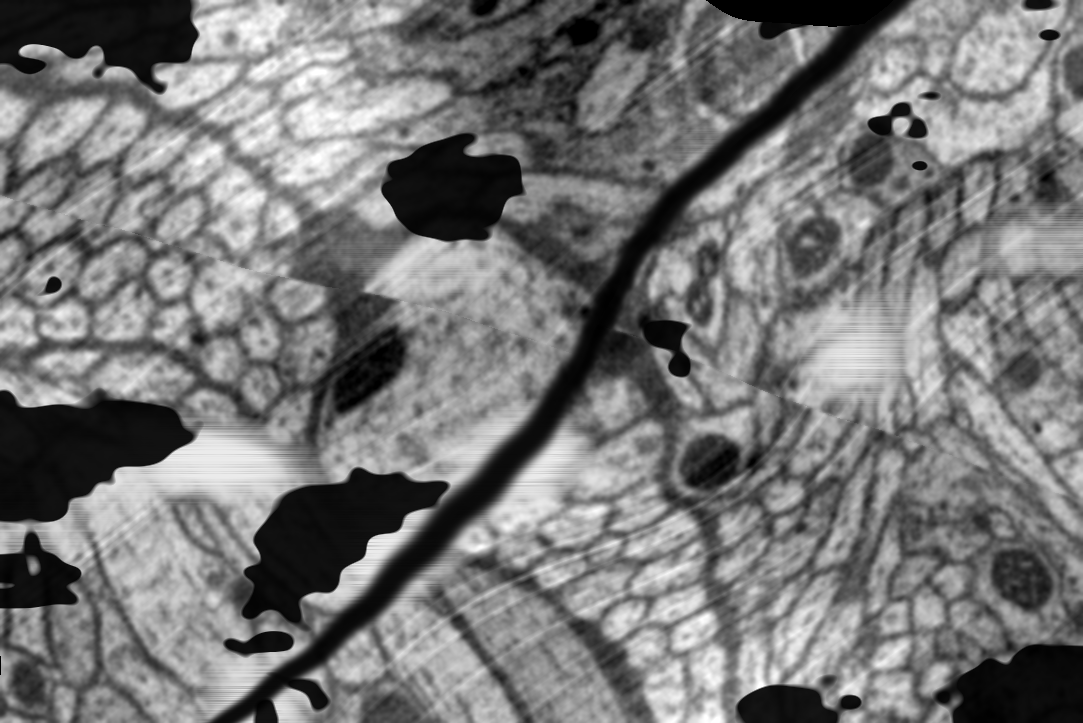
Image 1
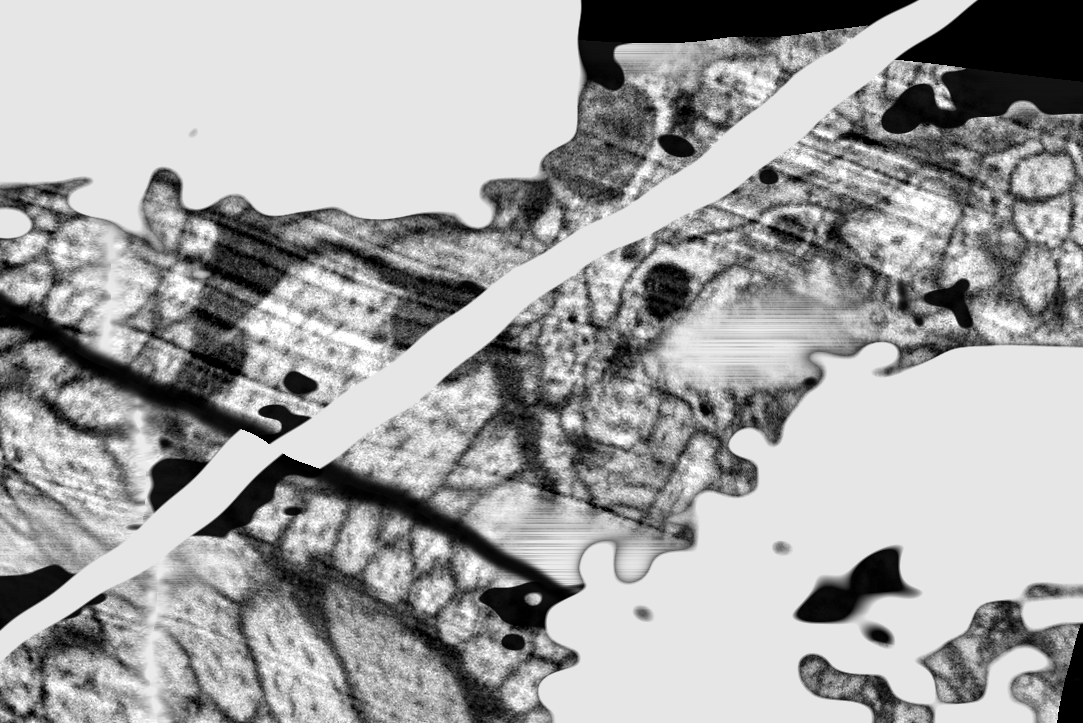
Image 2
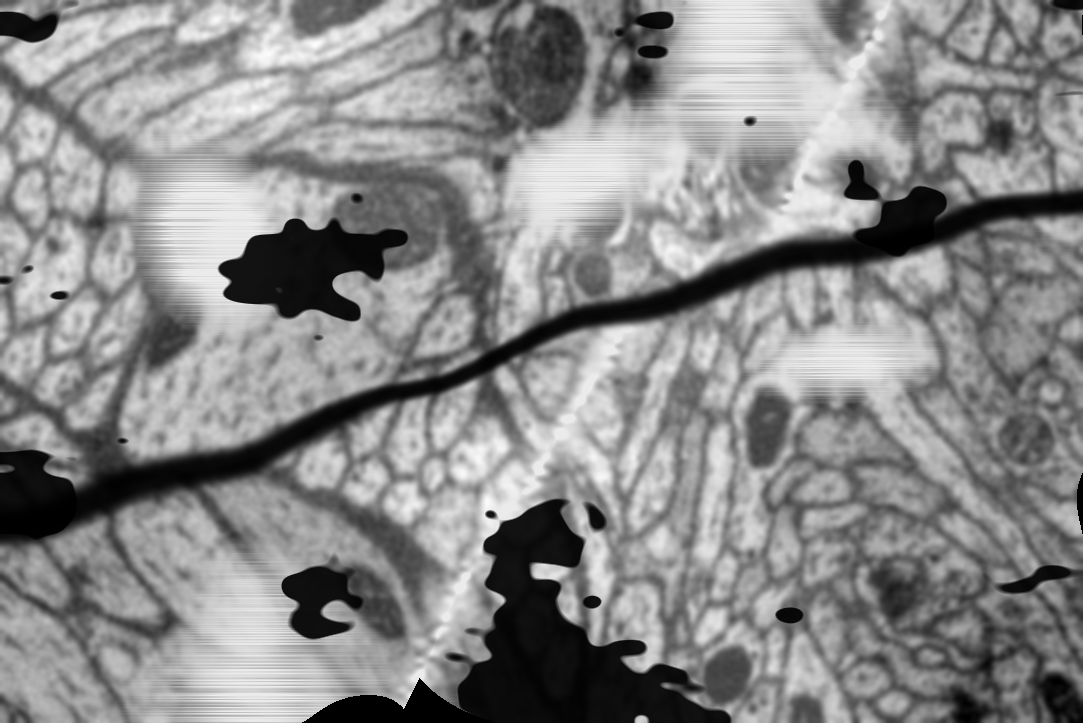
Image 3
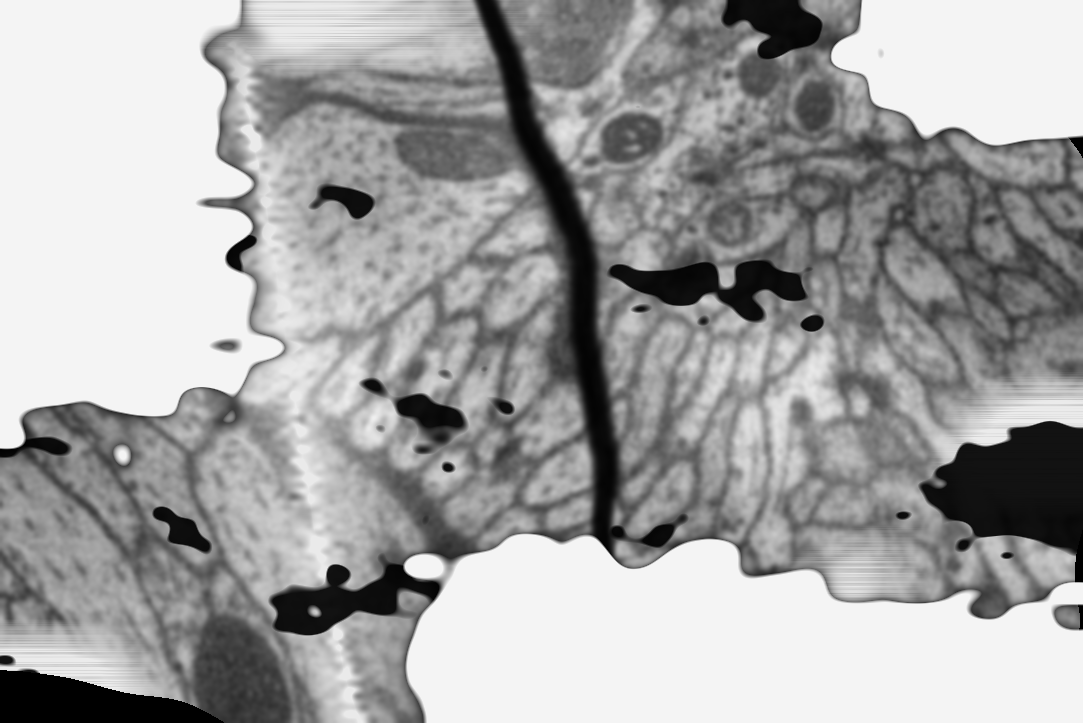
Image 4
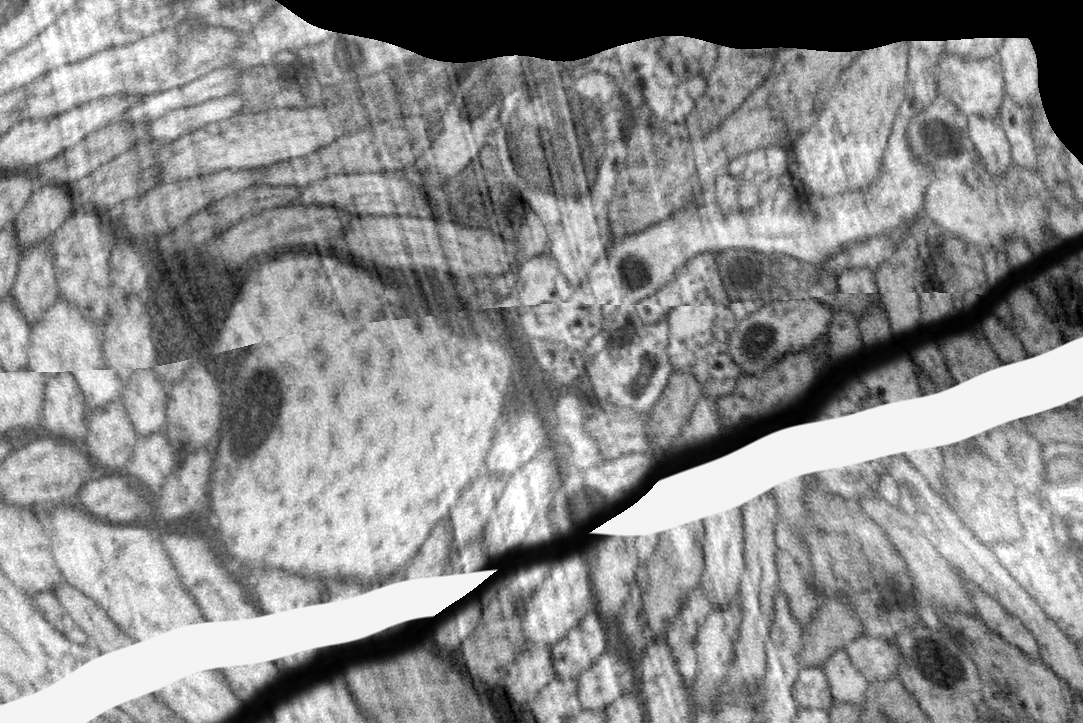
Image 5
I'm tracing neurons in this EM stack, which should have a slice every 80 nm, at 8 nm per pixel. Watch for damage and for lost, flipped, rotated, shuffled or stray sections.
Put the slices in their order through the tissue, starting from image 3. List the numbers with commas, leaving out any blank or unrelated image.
3, 4, 2, 5, 1

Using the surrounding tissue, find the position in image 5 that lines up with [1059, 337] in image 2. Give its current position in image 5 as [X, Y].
[1032, 224]

